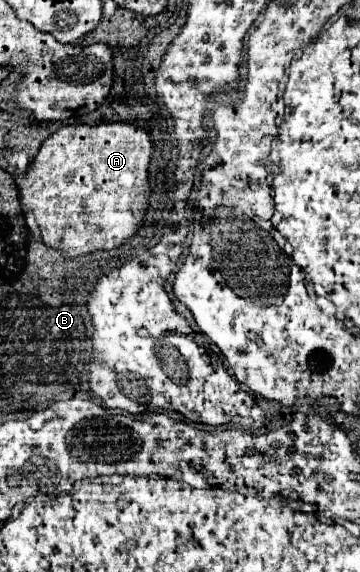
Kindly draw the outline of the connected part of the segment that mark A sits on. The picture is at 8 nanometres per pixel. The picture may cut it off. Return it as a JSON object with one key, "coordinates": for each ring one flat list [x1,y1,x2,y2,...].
{"coordinates":[[98,124,98,126,64,126,50,134,28,170,16,178,20,188,22,210,30,210,40,226,46,246,62,250,76,258,94,250,110,250,130,238,142,224,148,206,148,162,152,156,152,140,142,128,130,124]]}

